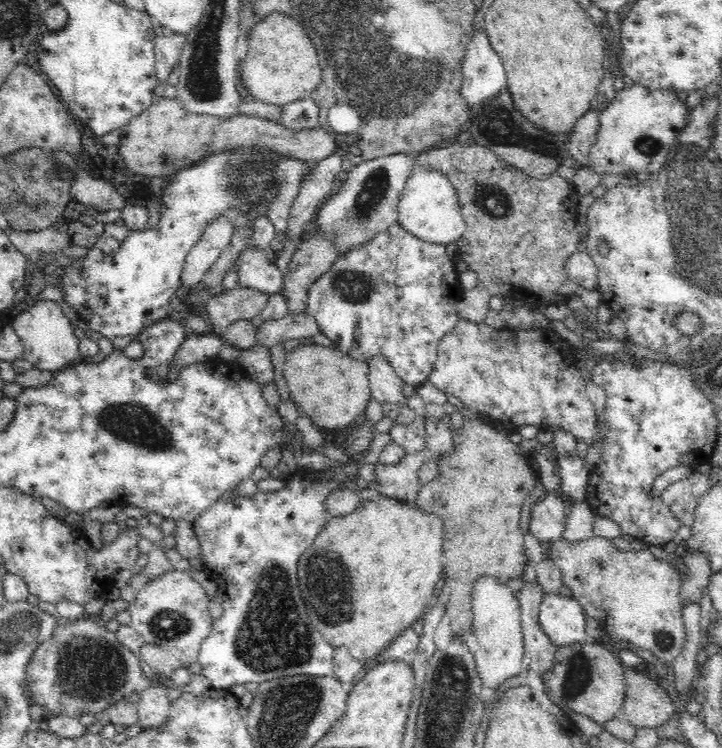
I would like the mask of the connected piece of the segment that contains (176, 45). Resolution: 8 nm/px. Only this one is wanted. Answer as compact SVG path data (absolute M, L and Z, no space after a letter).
M175 34L172 37L156 36L155 38L155 70L158 84L165 84L170 73L177 69L184 50L186 36Z

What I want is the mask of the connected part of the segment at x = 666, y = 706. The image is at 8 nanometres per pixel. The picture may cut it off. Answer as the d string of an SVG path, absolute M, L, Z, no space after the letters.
M623 668L626 696L622 704L621 717L626 718L636 728L655 728L666 722L679 707L658 685L639 669Z

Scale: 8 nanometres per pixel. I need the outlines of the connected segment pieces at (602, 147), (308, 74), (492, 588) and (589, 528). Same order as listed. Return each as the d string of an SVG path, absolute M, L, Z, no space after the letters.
M641 85L624 87L599 114L597 140L590 150L590 162L586 167L604 175L624 177L632 172L652 178L665 166L670 148L686 126L690 112L674 91L647 89Z
M272 12L269 16L260 18L253 30L246 35L248 51L246 58L240 60L239 85L246 88L250 94L263 102L278 104L278 106L290 105L294 101L309 97L322 81L322 68L318 58L318 51L312 40L306 35L304 28L298 25L291 17L278 12Z
M480 576L474 584L472 596L472 632L465 635L465 643L471 650L481 676L483 686L496 690L508 678L518 676L525 666L522 634L522 613L518 597L505 584L500 584L493 576Z
M576 500L568 503L567 522L563 538L570 543L580 543L595 536L594 518L596 514L592 512L585 500Z

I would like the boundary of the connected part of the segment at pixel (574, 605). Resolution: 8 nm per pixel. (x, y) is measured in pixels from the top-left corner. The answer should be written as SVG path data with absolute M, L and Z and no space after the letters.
M544 594L539 608L542 631L558 646L582 644L590 640L583 606L573 597Z

